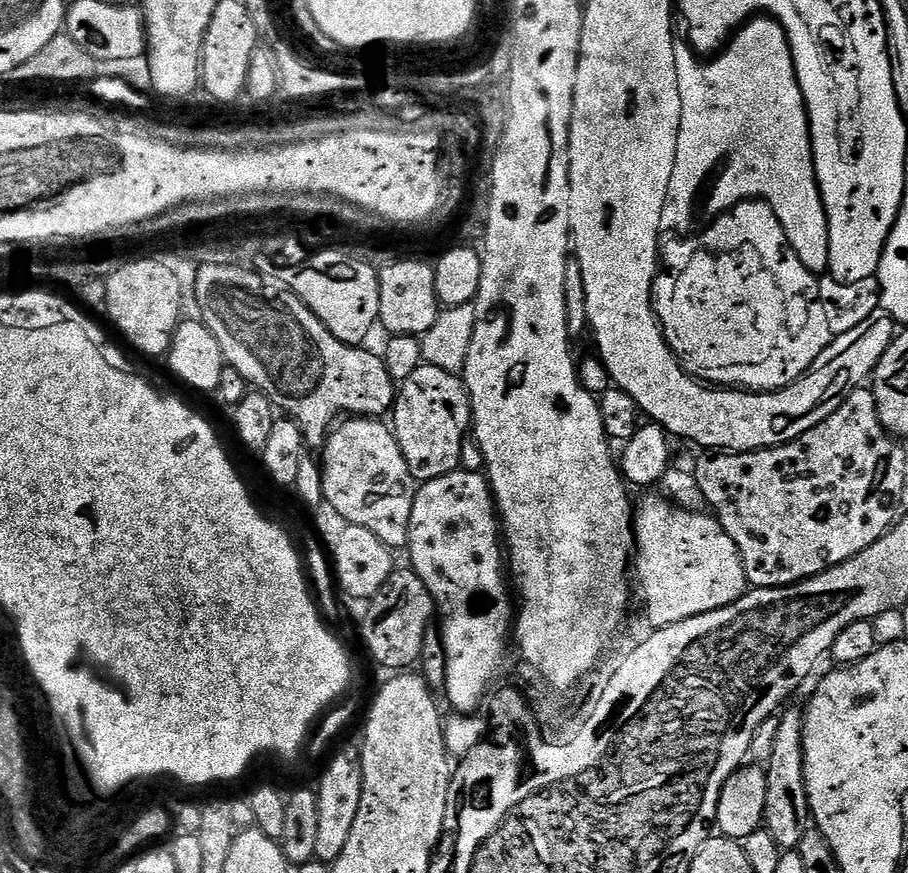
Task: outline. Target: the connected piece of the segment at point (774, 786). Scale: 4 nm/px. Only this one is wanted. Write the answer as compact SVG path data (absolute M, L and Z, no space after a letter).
M788 712L779 717L780 725L772 736L772 753L768 756L767 796L764 812L766 830L784 850L794 850L812 828L808 790L804 782L804 727L805 717Z

